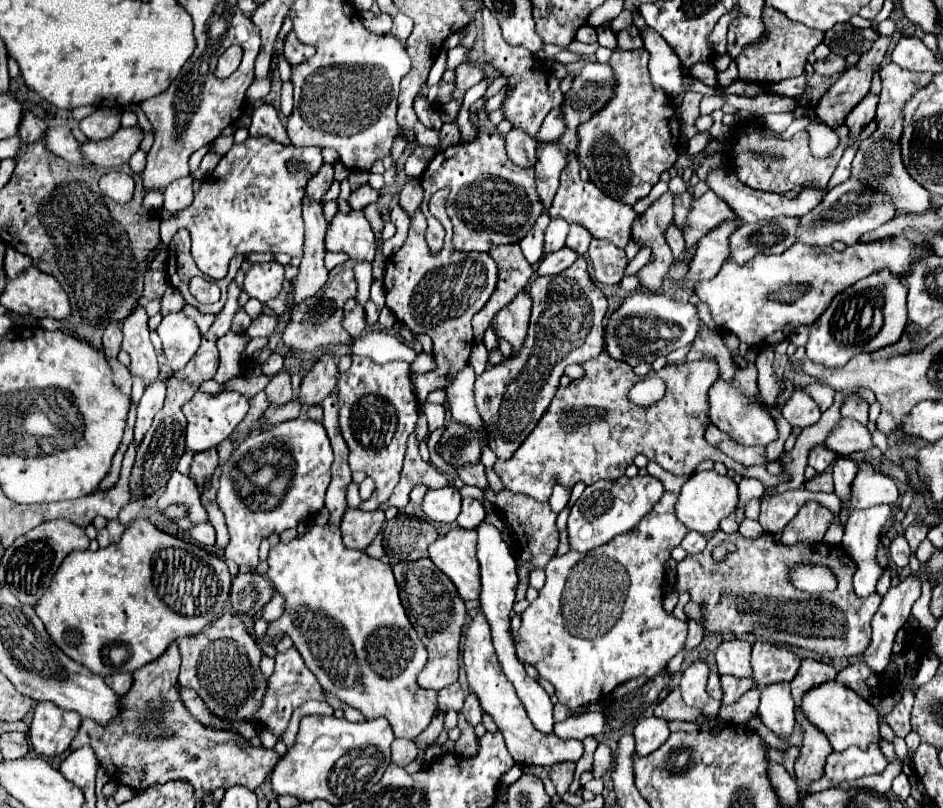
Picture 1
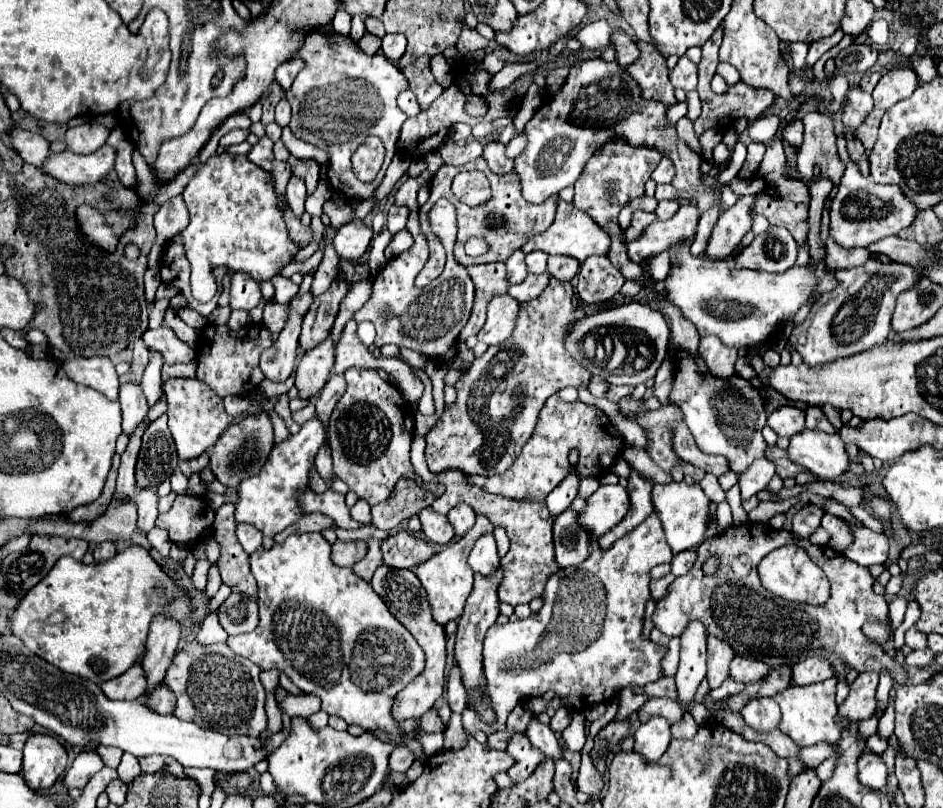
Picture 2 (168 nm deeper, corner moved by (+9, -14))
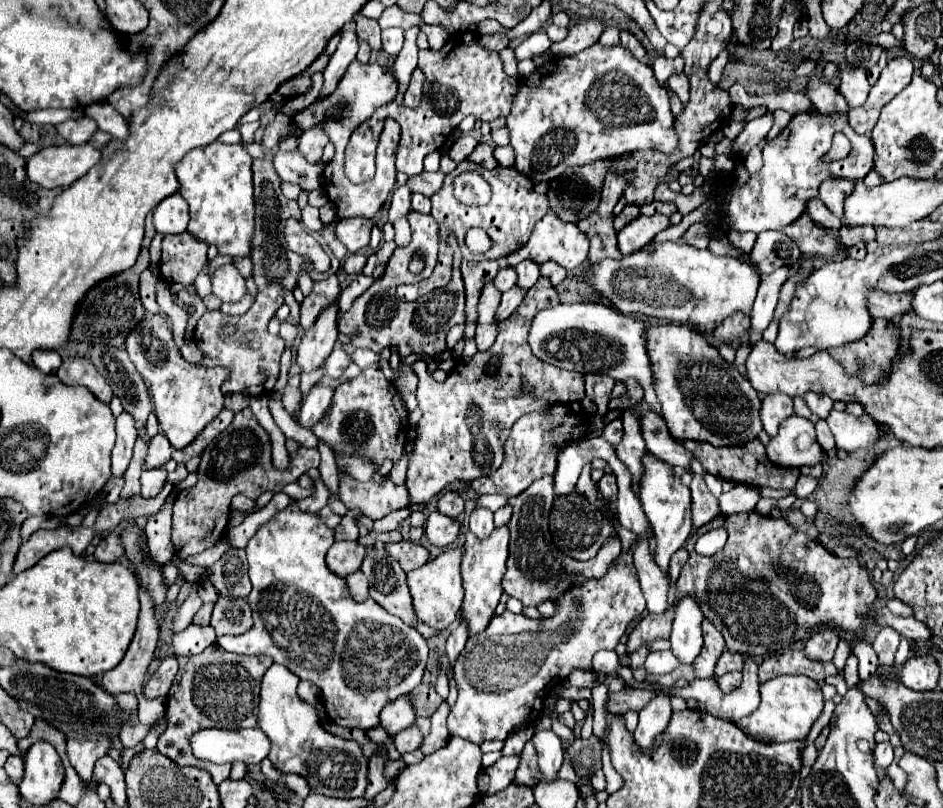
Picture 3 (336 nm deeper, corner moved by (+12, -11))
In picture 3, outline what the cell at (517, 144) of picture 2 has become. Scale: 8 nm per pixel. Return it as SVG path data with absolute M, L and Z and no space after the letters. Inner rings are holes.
M511 146L495 148L495 150L493 150L493 156L495 156L495 160L497 160L501 166L513 166L513 164L515 164L515 152L513 152Z

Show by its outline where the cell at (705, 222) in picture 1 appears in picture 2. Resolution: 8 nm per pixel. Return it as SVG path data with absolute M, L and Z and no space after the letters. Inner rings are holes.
M694 205L680 207L672 219L652 223L640 239L628 243L628 257L634 263L642 263L646 255L688 245L696 237L698 221L700 211Z

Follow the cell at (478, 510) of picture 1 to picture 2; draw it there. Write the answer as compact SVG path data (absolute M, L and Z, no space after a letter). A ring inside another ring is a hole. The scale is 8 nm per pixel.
M458 503L456 507L450 509L448 519L450 519L450 523L452 523L456 535L462 537L462 535L466 535L466 533L472 529L474 519L476 519L476 513L474 513L472 507L468 507L466 503Z

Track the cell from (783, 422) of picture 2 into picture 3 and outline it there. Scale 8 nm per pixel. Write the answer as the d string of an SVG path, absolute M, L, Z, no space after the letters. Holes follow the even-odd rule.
M775 392L775 394L767 394L761 400L761 424L769 436L775 436L781 420L789 416L793 416L793 398L791 396Z

